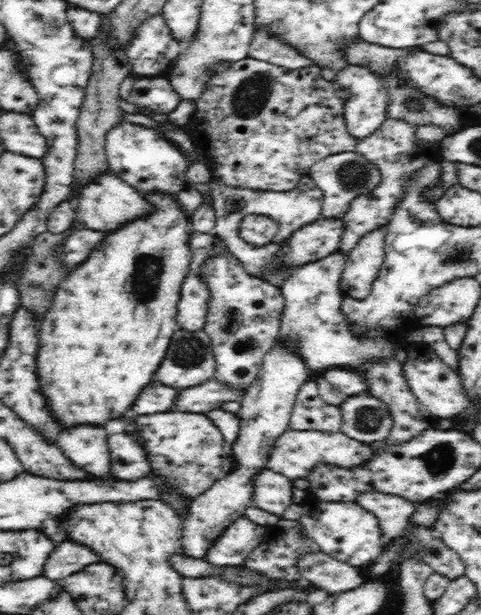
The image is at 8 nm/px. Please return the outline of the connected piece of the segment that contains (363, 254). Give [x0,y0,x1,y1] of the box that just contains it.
[339,230,385,302]

